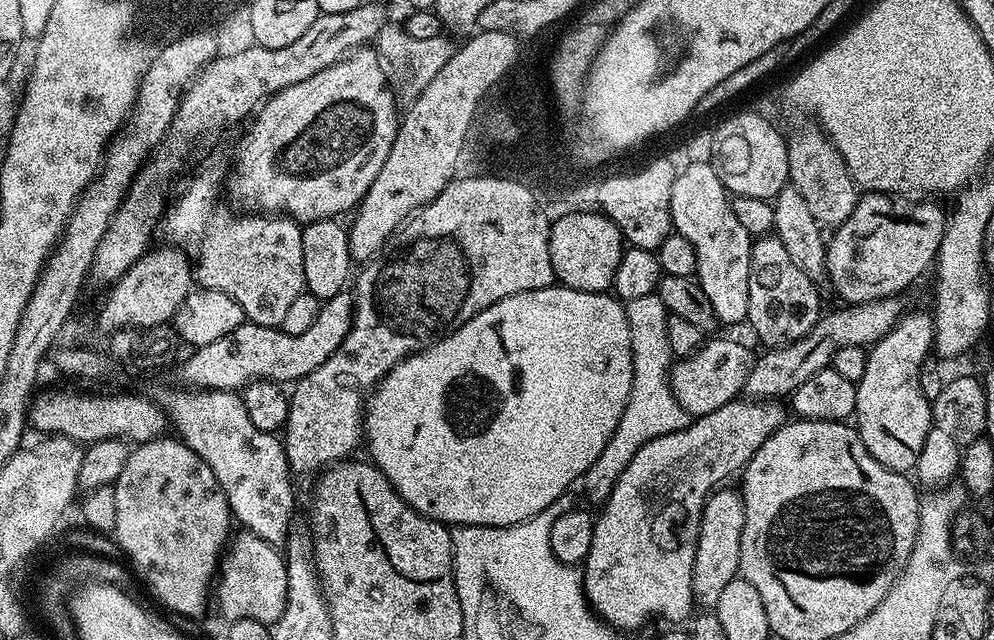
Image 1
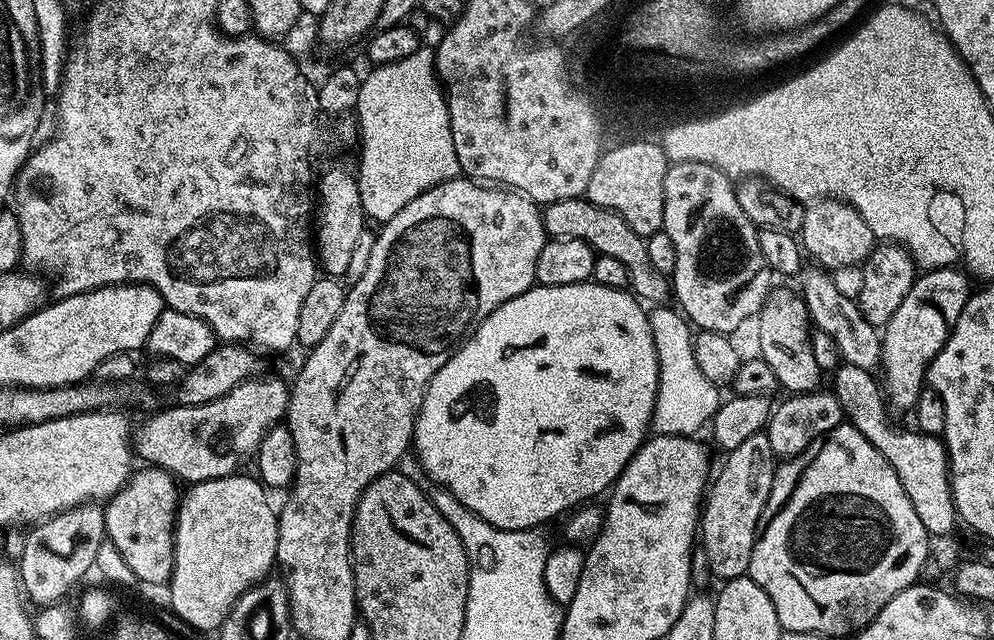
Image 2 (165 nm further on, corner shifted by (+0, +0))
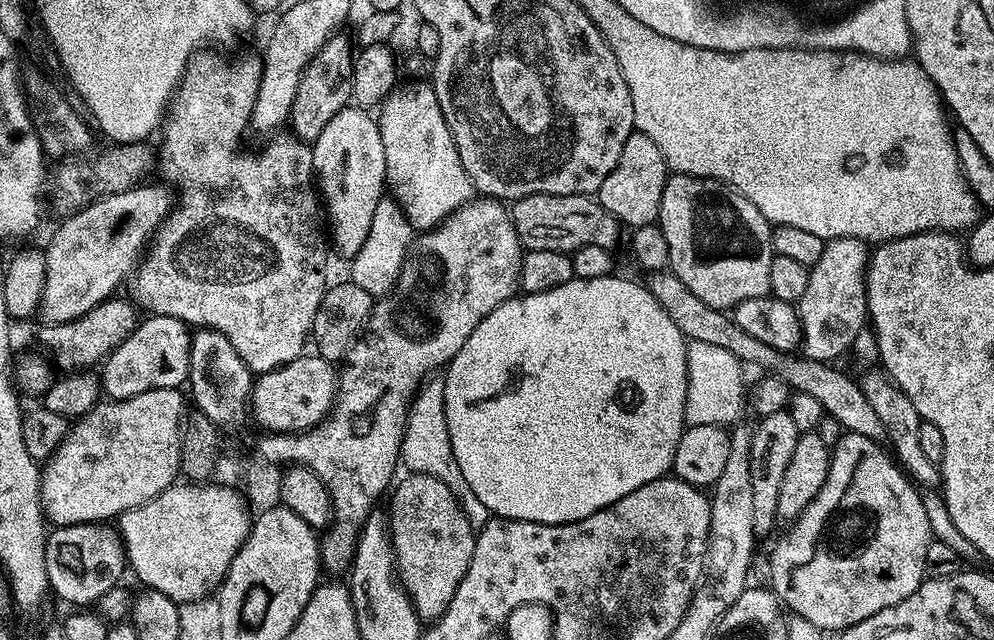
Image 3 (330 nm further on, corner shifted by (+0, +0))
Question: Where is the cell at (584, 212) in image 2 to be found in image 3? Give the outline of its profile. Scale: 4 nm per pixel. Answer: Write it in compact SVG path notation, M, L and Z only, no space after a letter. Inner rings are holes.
M534 194L515 201L510 211L520 243L528 250L558 250L569 254L582 246L602 246L612 250L619 242L622 231L616 216L606 211L599 199L592 196Z

